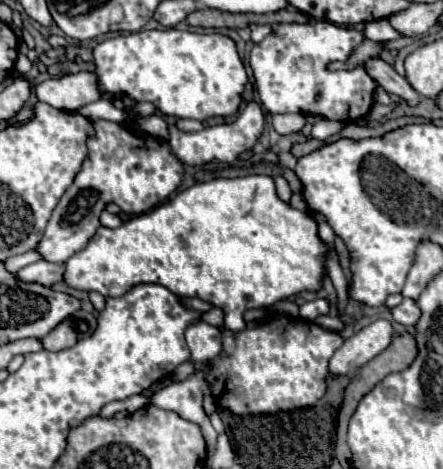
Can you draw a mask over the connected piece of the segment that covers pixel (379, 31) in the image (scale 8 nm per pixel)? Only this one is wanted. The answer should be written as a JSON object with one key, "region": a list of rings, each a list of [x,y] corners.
{"region":[[[382,18],[382,20],[368,22],[364,28],[364,36],[374,42],[386,42],[386,40],[396,40],[398,32],[394,32],[394,28],[390,26],[390,22],[386,18]]]}

